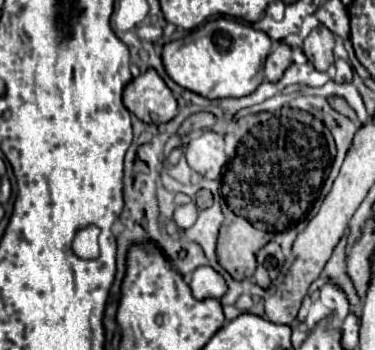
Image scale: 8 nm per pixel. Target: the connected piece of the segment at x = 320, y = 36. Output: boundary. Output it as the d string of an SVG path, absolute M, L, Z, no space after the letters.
M319 26L319 28L311 30L311 34L303 42L303 52L317 70L325 72L333 64L333 52L331 52L333 40L331 38L333 38L333 34L329 30L325 30L325 26Z

